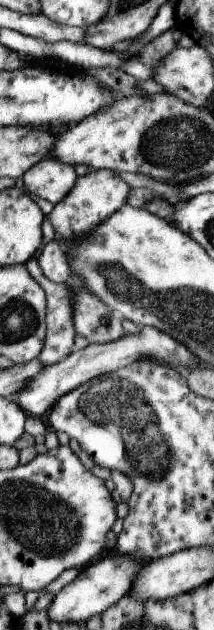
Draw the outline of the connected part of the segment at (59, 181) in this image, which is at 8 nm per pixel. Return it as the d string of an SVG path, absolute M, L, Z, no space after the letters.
M53 156L39 161L22 176L29 193L34 193L39 199L50 201L53 205L60 203L72 191L76 179L78 175L75 166L62 163Z

